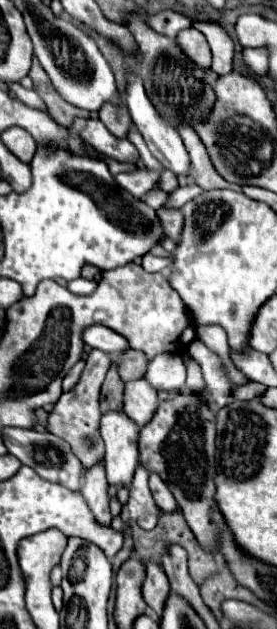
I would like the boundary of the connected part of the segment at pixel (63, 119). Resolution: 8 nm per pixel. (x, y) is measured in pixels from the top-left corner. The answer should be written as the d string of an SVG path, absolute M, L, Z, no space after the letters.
M33 57L33 65L31 65L31 71L29 71L29 77L35 83L37 95L47 103L49 115L59 125L69 127L71 121L73 121L73 117L89 117L89 111L77 109L75 105L69 105L67 101L61 101L61 95L57 93L57 89L53 89L53 85L49 85L49 79L47 79L49 75L41 69L41 63L35 57Z

